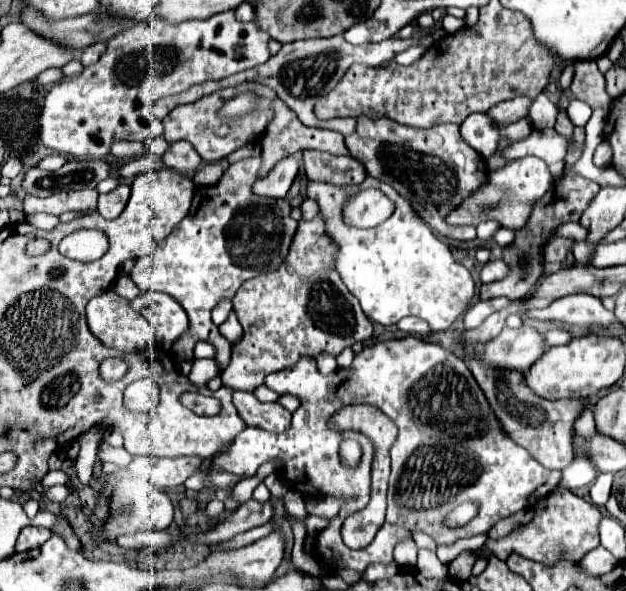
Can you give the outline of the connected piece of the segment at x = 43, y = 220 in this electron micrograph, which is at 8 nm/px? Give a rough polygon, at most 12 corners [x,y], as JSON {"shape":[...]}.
{"shape":[[46,214],[28,216],[28,222],[40,230],[54,230],[60,218]]}

